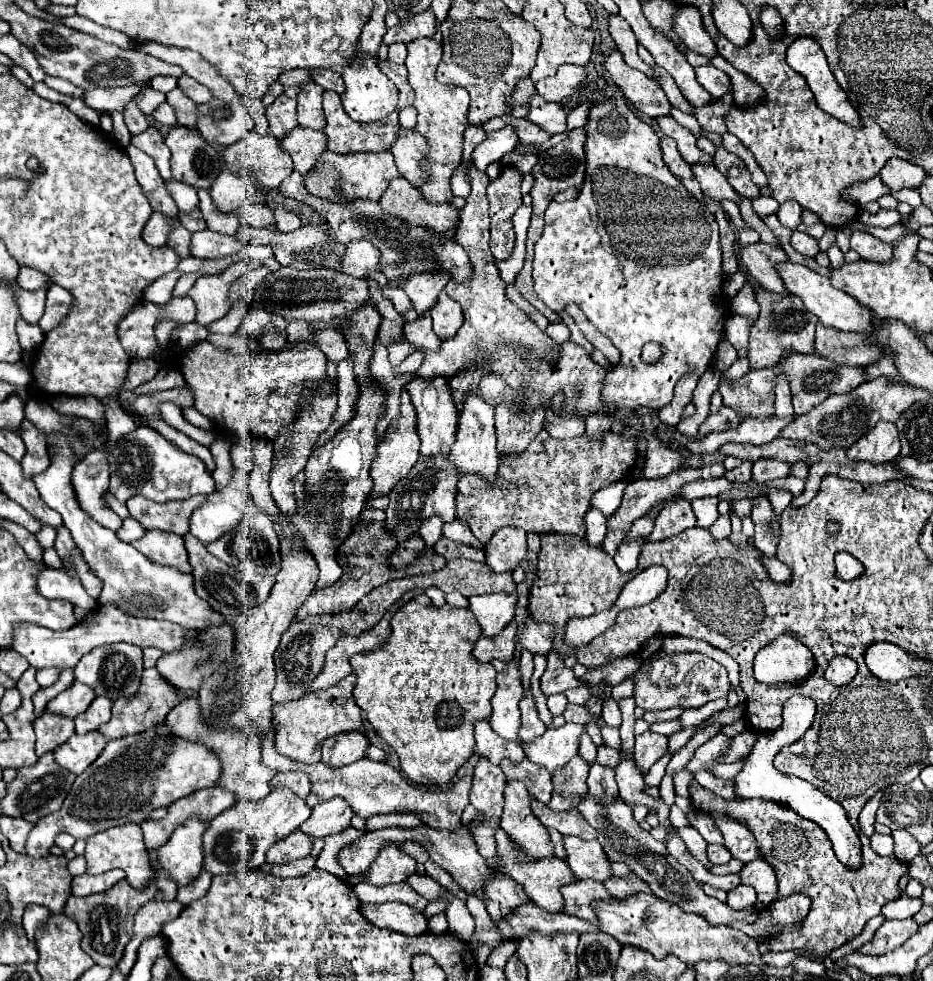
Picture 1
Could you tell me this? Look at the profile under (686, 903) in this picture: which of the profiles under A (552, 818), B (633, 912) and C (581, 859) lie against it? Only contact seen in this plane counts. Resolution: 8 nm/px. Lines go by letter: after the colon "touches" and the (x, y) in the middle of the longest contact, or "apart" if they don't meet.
A: touches (588, 822)
B: touches (688, 912)
C: touches (603, 849)

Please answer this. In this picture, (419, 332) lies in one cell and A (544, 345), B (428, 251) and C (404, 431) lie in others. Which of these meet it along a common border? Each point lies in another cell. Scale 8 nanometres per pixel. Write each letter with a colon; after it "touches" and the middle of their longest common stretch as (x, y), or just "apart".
A: touches (433, 349)
B: apart
C: apart

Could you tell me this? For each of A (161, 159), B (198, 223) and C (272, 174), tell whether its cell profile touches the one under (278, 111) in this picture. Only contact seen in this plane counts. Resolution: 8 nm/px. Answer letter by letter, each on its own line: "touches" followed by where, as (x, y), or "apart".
A: apart
B: apart
C: touches (274, 136)

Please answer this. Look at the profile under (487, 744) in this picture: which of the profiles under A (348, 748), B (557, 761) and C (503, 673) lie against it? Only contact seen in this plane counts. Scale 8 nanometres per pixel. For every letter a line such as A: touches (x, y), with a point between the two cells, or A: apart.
A: apart
B: touches (523, 750)
C: touches (501, 735)

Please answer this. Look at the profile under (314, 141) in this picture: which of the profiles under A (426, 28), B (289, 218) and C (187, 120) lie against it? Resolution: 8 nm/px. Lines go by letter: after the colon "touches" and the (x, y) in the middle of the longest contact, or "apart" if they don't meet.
A: apart
B: apart
C: apart

